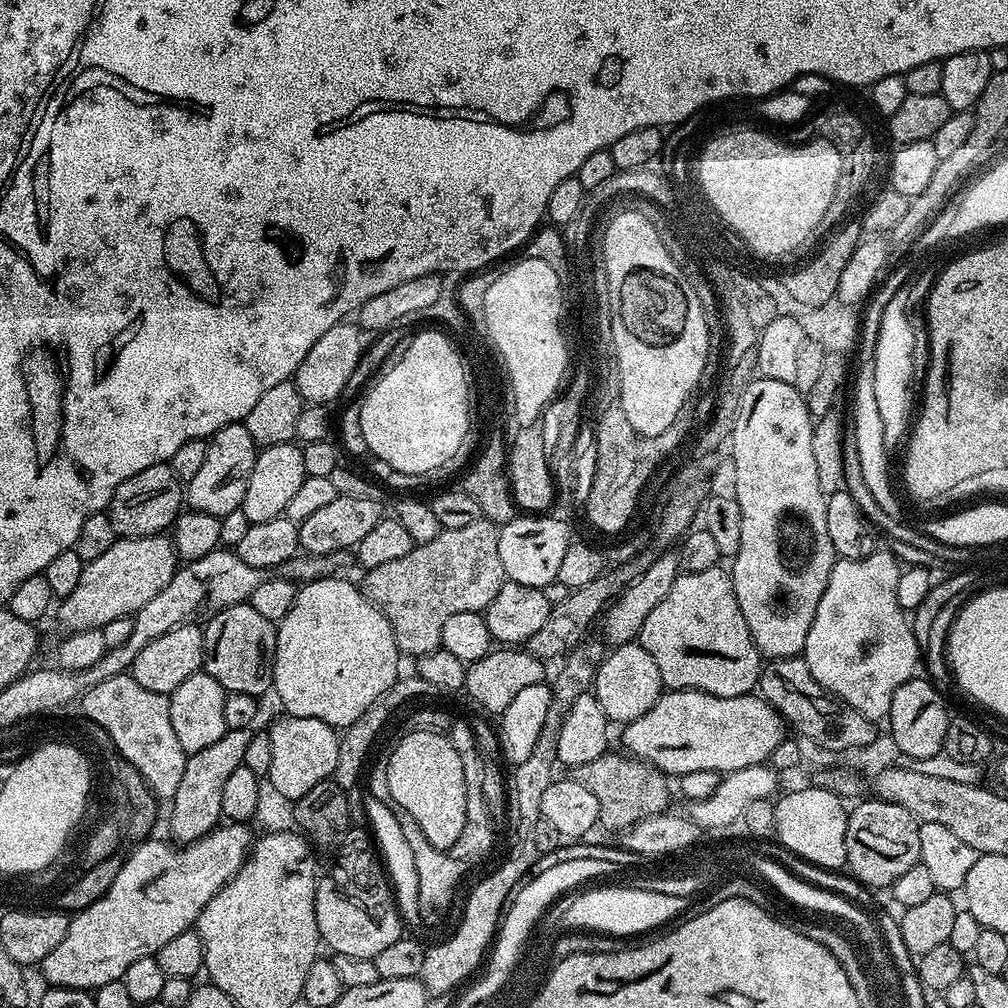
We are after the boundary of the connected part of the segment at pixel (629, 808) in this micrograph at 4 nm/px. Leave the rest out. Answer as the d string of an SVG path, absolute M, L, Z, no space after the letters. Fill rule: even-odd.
M609 750L603 756L594 758L594 762L586 762L574 769L574 779L582 782L582 786L586 786L586 790L590 790L598 801L601 829L607 825L618 828L620 825L632 824L640 818L663 813L669 807L669 777L651 764L617 752Z

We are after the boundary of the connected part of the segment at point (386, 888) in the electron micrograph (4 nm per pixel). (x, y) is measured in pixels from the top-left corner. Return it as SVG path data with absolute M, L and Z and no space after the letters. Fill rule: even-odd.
M361 828L345 831L339 837L340 854L336 858L336 869L332 876L321 875L316 881L314 914L320 939L332 947L333 953L373 960L378 953L386 950L386 946L400 940L402 917L375 839Z

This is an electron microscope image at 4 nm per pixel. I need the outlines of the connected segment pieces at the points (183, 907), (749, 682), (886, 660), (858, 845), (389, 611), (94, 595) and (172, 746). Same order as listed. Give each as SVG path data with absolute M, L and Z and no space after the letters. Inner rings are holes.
M224 822L207 836L183 846L155 838L137 843L133 852L123 857L124 865L114 878L114 886L94 906L86 906L69 919L66 938L40 961L38 971L44 975L45 985L95 990L106 982L123 980L130 962L155 956L170 938L189 931L206 902L247 860L254 843L248 827L244 822Z
M717 566L701 572L684 572L676 579L674 586L670 586L670 594L666 594L666 598L650 610L646 622L642 622L638 643L644 647L646 654L650 654L650 658L654 658L665 689L738 698L749 695L759 685L762 657L750 634L750 626L746 626L746 618L742 618L742 606L738 606L732 577L722 569Z
M884 550L861 560L837 559L802 653L810 674L827 692L873 722L887 717L894 690L917 675L916 663L922 660L909 617L896 597L901 571L902 564Z
M879 798L872 800L861 799L855 809L848 813L848 825L846 826L846 868L851 875L855 876L861 884L869 889L891 889L893 882L902 878L910 866L920 863L920 821L910 810L898 806L894 802L886 802Z
M481 518L470 526L443 529L434 542L415 545L410 554L363 573L362 591L390 622L401 654L409 658L430 654L440 647L442 626L453 614L483 613L506 582L498 558L499 537L497 525Z
M171 535L117 538L106 554L85 564L77 588L59 601L58 612L60 608L63 631L102 629L106 622L114 622L114 618L135 616L142 606L146 606L146 602L150 602L150 598L155 598L162 591L166 582L170 582L177 567L176 545Z
M130 674L106 678L88 689L79 701L79 710L91 723L101 728L103 735L112 740L116 751L142 774L154 795L170 802L178 794L182 770L186 770L189 753L182 750L170 722L170 702L162 692L146 690Z

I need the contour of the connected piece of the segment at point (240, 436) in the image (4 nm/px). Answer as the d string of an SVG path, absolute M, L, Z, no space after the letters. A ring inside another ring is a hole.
M243 422L222 426L222 430L218 430L208 440L206 462L202 462L198 474L186 482L187 507L193 512L218 517L240 511L242 498L246 498L246 486L250 483L250 473L254 470L257 451L258 446L254 438L250 438L250 430L246 430Z

